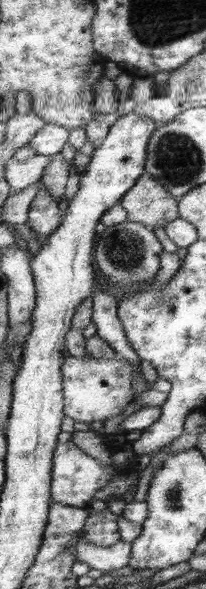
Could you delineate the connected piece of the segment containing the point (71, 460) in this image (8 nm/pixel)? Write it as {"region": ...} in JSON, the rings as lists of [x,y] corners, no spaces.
{"region":[[[74,443],[58,444],[56,453],[54,453],[54,467],[52,467],[52,497],[53,502],[60,502],[64,505],[72,507],[88,508],[94,503],[94,493],[104,489],[106,485],[110,485],[110,481],[114,479],[114,475],[127,474],[136,472],[135,465],[126,470],[116,470],[108,473],[108,469],[98,463],[92,455],[88,455],[82,451],[78,445]]]}

